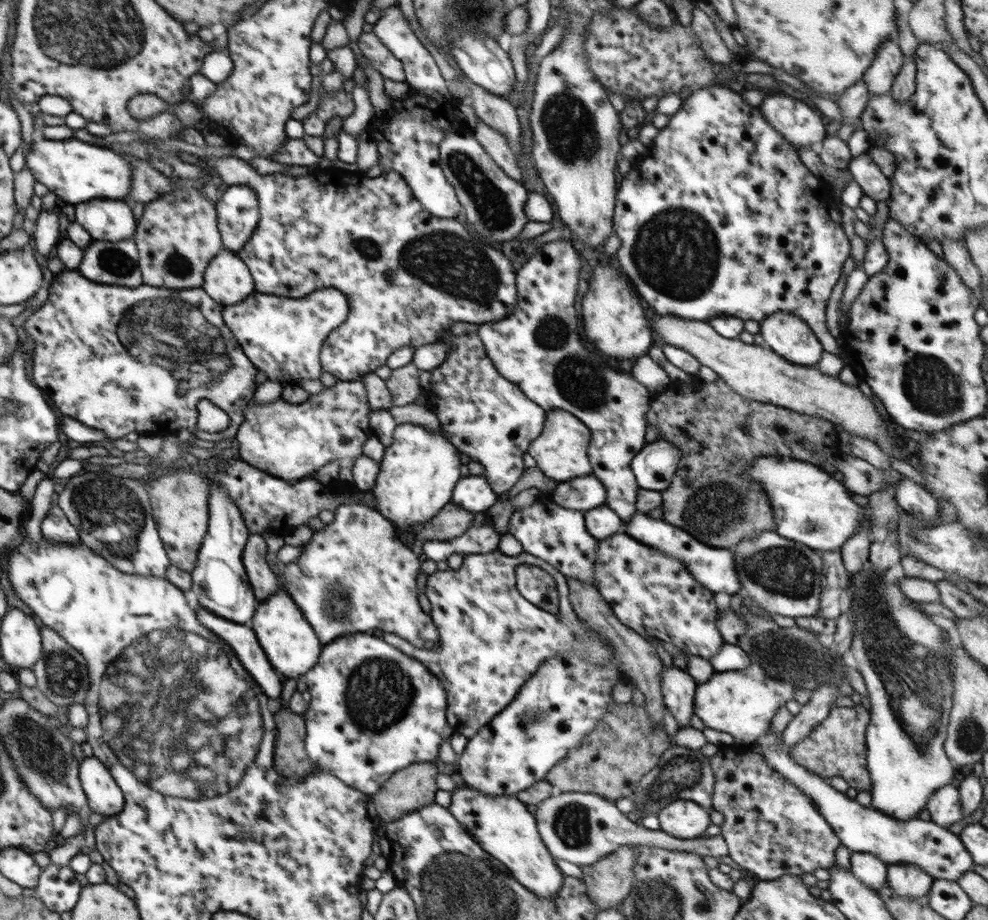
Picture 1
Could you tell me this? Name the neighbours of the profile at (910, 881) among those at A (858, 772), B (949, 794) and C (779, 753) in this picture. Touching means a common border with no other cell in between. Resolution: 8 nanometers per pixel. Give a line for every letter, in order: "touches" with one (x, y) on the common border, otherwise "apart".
A: apart
B: apart
C: touches (913, 865)

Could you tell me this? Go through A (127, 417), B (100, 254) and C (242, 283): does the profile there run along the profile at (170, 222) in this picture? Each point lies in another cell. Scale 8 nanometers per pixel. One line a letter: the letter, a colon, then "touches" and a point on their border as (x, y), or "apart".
A: touches (169, 287)
B: touches (138, 259)
C: touches (207, 263)

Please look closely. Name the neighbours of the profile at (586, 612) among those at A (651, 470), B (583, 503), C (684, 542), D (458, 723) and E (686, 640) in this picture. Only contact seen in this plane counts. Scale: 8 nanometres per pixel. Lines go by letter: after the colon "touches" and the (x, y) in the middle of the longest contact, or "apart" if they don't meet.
A: apart
B: apart
C: apart
D: touches (570, 602)
E: touches (615, 615)

